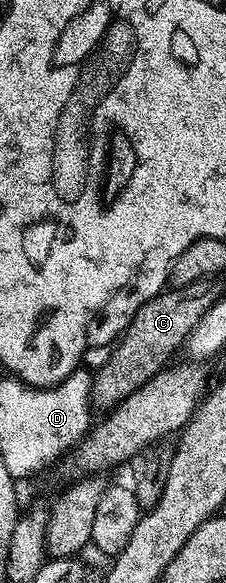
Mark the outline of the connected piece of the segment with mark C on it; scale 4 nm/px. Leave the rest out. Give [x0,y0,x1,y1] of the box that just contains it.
[92,283,209,409]

